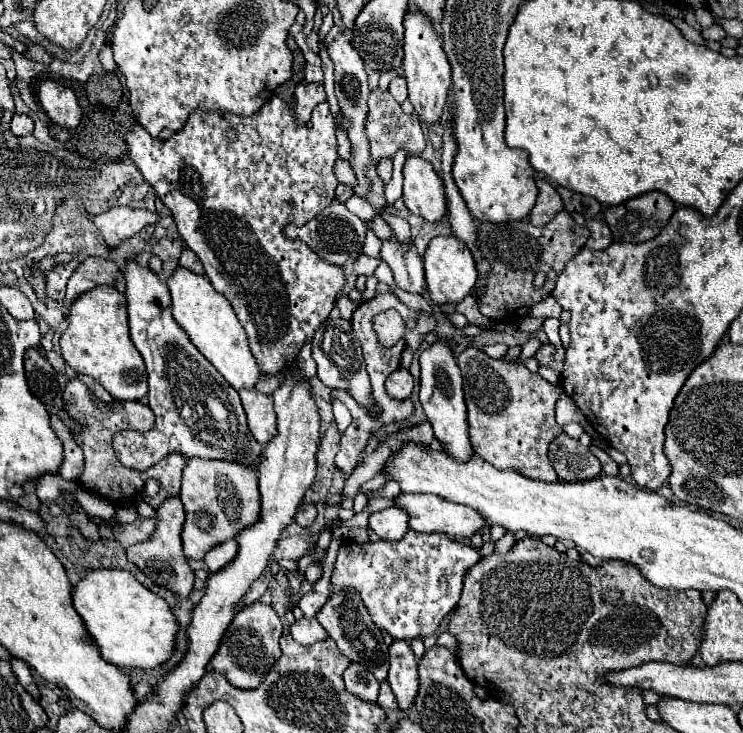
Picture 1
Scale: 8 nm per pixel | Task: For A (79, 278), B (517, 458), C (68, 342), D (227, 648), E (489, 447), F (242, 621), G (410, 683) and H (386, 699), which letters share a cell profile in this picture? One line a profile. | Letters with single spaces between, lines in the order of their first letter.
A
B E
C
D F
G
H

